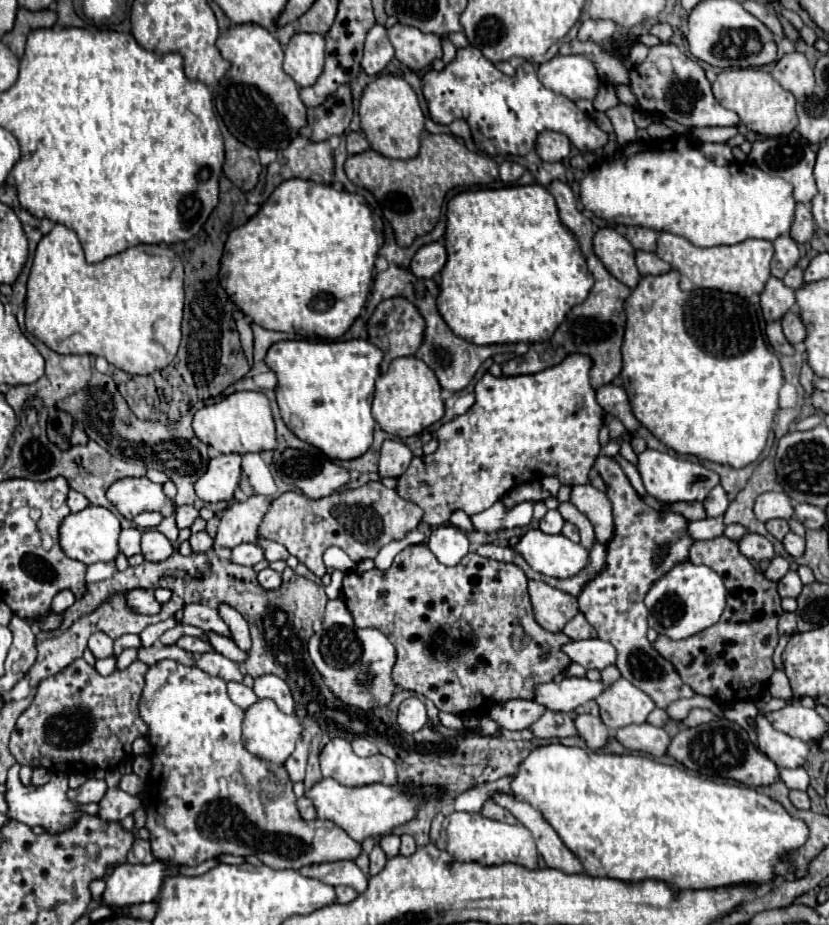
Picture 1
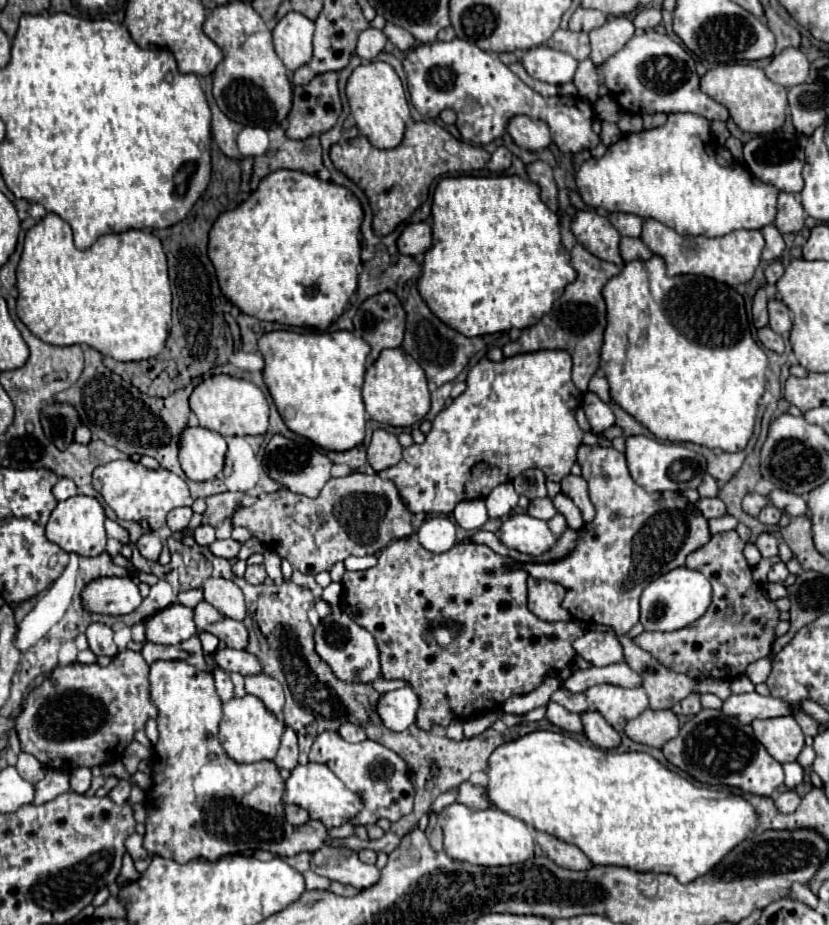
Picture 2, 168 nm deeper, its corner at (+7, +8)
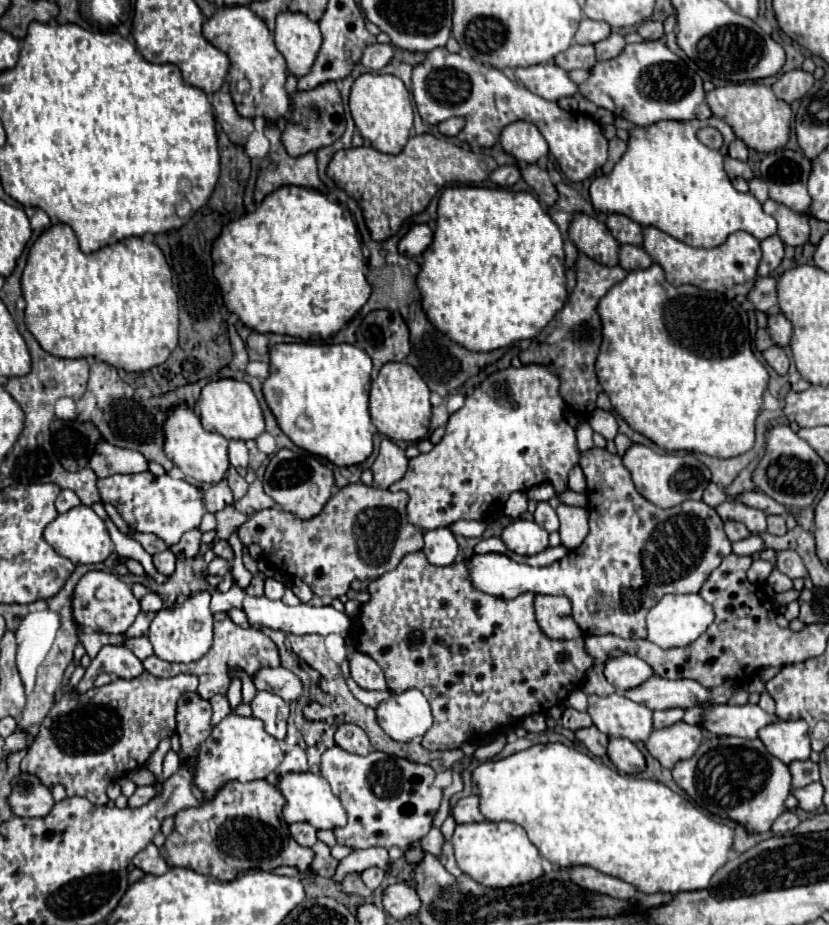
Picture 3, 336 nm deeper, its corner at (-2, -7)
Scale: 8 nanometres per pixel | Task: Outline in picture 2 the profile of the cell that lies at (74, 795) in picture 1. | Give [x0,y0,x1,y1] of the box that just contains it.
[34,769,70,805]

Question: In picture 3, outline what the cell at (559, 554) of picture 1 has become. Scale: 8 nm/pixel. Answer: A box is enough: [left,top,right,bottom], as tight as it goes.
[501,518,549,556]

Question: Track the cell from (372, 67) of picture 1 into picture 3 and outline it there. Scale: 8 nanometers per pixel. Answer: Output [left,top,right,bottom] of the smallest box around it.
[361,44,393,72]

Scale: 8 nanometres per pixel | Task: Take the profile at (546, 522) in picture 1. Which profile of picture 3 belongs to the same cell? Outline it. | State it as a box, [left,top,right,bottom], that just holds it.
[533,502,559,532]

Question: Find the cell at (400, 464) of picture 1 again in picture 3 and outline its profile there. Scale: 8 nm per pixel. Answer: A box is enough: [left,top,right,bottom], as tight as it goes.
[371,438,407,488]

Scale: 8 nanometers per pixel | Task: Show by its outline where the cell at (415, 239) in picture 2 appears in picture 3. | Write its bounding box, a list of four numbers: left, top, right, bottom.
[399,224,433,256]

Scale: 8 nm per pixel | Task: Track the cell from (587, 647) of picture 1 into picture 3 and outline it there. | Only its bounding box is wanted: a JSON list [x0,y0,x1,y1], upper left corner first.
[605,654,653,694]

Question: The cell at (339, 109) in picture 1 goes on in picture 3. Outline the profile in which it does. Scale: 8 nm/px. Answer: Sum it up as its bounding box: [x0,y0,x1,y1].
[281,82,345,156]

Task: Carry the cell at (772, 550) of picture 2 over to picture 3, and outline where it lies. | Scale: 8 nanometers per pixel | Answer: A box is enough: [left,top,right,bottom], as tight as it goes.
[777,550,807,578]

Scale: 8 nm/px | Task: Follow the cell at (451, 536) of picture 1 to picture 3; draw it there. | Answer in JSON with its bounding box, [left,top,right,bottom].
[423,528,459,566]

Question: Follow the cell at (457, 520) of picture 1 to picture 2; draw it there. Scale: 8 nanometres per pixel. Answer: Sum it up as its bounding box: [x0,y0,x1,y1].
[454,499,488,531]

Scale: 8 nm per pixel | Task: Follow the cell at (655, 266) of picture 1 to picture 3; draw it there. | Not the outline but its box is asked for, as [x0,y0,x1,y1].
[619,244,653,272]

